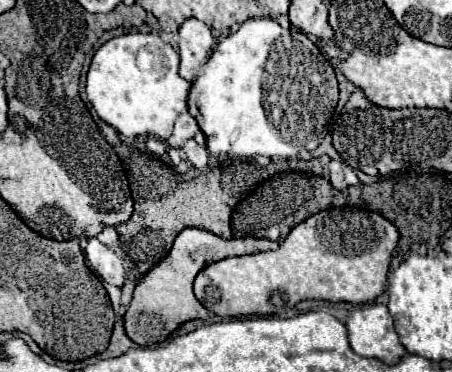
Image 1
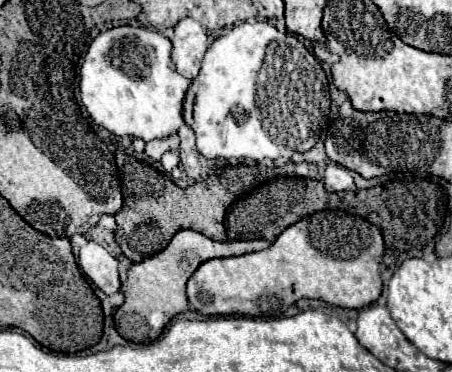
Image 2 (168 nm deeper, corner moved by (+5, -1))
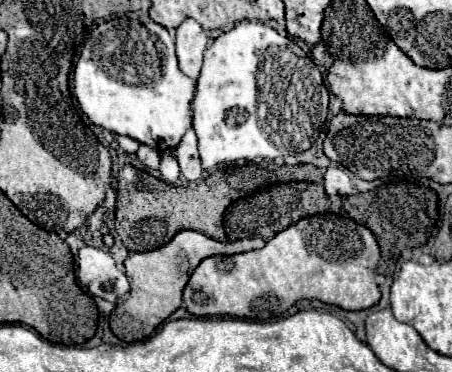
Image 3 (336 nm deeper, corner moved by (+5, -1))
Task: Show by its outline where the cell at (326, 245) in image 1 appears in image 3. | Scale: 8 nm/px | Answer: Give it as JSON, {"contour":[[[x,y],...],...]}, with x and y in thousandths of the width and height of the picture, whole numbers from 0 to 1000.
{"contour":[[[697,575],[608,629],[586,667],[515,688],[454,694],[423,737],[405,812],[427,849],[622,855],[657,806],[710,806],[759,833],[808,833],[838,812],[830,720],[843,677],[825,624],[750,575]]]}

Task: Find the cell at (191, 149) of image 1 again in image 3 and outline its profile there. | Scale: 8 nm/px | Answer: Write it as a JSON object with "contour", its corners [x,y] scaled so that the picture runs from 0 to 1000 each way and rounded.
{"contour":[[[418,344],[400,376],[400,387],[392,392],[392,430],[400,446],[400,468],[431,489],[445,478],[449,452],[445,452],[445,430],[440,430],[440,409],[436,409],[436,366],[431,355]]]}

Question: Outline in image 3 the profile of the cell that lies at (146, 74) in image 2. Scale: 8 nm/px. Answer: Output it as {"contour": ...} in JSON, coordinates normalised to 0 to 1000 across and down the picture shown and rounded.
{"contour":[[[254,48],[219,65],[192,102],[184,140],[166,172],[166,263],[179,296],[210,339],[241,355],[285,366],[343,403],[392,398],[405,360],[423,344],[423,269],[431,253],[431,215],[392,183],[387,113],[378,91],[347,59],[330,54],[330,75],[299,48]]]}

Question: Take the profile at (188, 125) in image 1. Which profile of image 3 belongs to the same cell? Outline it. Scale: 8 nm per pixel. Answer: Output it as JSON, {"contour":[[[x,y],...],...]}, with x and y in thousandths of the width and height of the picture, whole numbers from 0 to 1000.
{"contour":[[[312,387],[308,403],[303,403],[303,425],[334,457],[347,457],[352,452],[352,409],[325,387]]]}

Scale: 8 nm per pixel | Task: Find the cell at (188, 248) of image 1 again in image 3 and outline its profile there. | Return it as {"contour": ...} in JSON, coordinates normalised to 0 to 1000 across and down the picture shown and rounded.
{"contour":[[[400,618],[374,656],[361,667],[347,667],[338,677],[294,677],[277,699],[281,747],[290,763],[285,790],[277,806],[246,839],[241,871],[259,909],[272,919],[303,919],[325,914],[352,871],[361,871],[405,812],[405,774],[423,742],[423,731],[436,720],[436,710],[462,688],[480,683],[529,683],[551,677],[564,667],[582,667],[586,651],[577,640],[555,645],[524,645],[524,651],[480,651],[445,624],[431,618]]]}

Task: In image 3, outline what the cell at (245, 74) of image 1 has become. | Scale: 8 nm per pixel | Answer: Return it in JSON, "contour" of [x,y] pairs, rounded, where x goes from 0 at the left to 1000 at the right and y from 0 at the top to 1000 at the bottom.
{"contour":[[[533,59],[507,86],[493,86],[454,134],[445,199],[436,210],[427,296],[427,349],[440,371],[440,419],[454,457],[520,430],[617,425],[635,414],[666,414],[692,392],[710,360],[723,301],[728,247],[697,167],[653,118],[653,108],[622,97],[582,59]]]}

